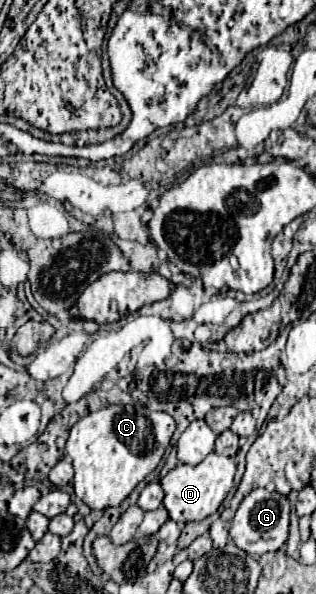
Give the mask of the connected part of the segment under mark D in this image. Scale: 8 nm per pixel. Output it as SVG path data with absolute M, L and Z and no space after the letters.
M210 453L202 463L196 467L188 465L176 465L166 477L160 479L160 485L164 489L164 507L168 511L168 517L172 521L202 521L208 515L216 513L216 509L222 505L224 497L234 485L234 473L236 473L236 463L226 457L226 455L216 455Z

